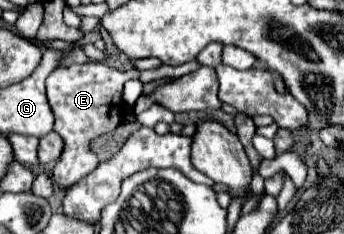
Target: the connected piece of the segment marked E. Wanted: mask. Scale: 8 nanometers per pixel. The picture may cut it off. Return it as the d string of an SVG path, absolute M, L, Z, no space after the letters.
M89 61L83 65L57 67L47 77L47 101L55 115L53 131L57 131L65 141L63 155L59 157L59 161L53 169L53 181L59 185L59 189L67 191L77 181L81 181L81 177L87 177L99 165L99 159L91 153L89 143L91 143L91 139L95 139L103 133L109 133L117 125L123 123L123 97L121 95L123 95L125 81L139 79L143 83L149 83L155 79L179 79L183 75L194 72L197 67L201 67L197 61L179 65L179 67L163 65L163 67L151 69L151 71L137 71L137 69L119 71L119 69L113 69L103 63L95 63L95 61Z

